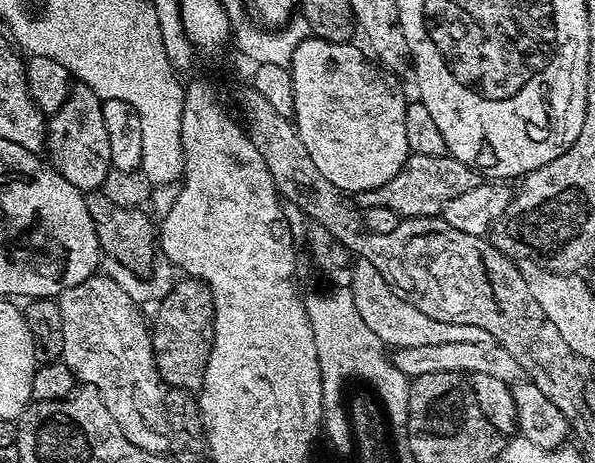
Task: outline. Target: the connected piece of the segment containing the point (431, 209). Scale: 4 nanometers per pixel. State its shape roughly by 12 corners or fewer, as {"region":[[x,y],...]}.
{"region":[[408,155],[360,209],[438,217],[481,183],[451,155]]}

